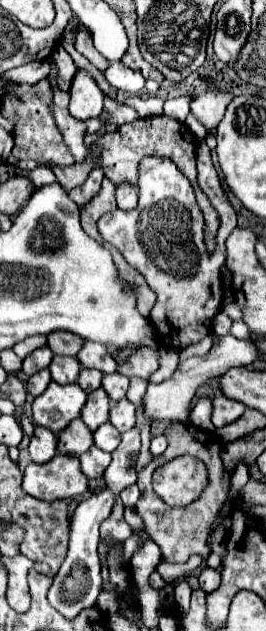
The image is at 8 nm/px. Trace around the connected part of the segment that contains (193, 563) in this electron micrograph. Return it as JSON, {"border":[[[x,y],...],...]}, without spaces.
{"border":[[[192,556],[192,560],[188,560],[186,564],[164,564],[164,562],[160,562],[158,572],[166,584],[174,584],[176,580],[182,580],[190,572],[194,572],[200,564],[202,564],[202,556]]]}

